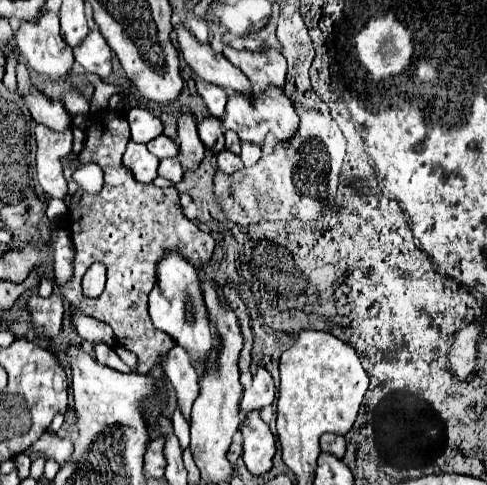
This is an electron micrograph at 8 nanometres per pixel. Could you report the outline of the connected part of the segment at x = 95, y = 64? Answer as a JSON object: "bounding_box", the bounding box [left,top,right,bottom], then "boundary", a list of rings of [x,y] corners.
{"bounding_box":[75,31,111,77],"boundary":[[[91,31],[75,49],[75,61],[83,65],[85,71],[97,73],[99,77],[109,77],[111,73],[111,47],[105,43],[99,31]]]}

